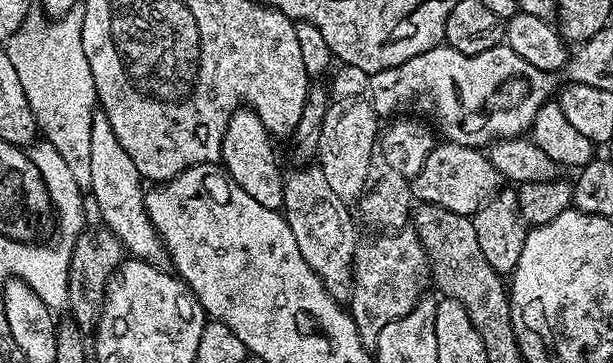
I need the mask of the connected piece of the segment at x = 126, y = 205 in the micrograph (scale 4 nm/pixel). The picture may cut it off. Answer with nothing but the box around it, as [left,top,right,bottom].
[90,110,170,269]

